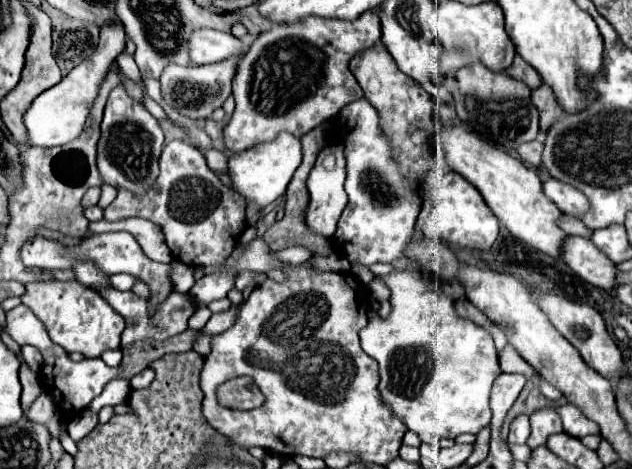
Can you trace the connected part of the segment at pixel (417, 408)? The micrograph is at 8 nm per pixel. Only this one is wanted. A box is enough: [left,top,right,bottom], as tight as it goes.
[360,271,502,444]

